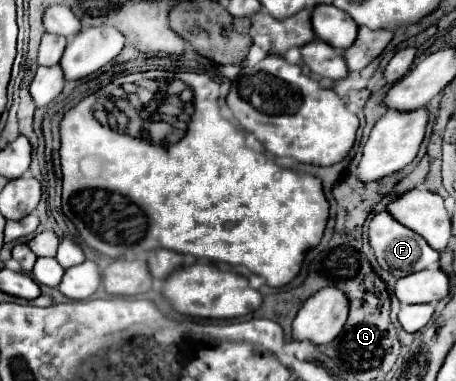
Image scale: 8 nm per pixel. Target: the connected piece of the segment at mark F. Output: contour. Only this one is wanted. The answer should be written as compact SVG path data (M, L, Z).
M380 212L370 220L368 238L370 238L370 246L372 246L374 254L376 254L378 264L384 270L392 272L396 278L404 278L406 274L412 274L412 272L418 272L418 270L434 268L440 262L440 254L436 250L432 250L428 246L428 242L420 234L416 234L414 230L402 226L388 212Z

